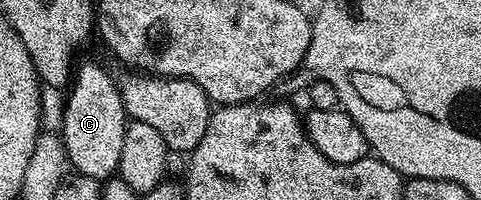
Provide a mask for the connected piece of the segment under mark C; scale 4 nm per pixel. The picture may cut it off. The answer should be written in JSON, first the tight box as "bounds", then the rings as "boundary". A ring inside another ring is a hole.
{"bounds":[60,63,128,182],"boundary":[[[79,63],[69,85],[70,97],[62,112],[60,135],[66,147],[69,167],[79,176],[105,182],[118,171],[120,150],[124,150],[124,134],[128,117],[119,85],[98,64]]]}

